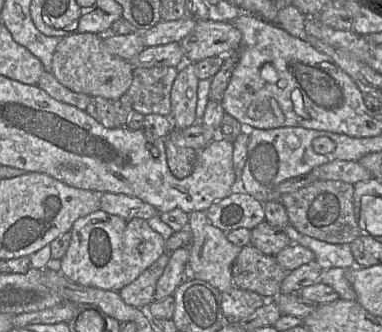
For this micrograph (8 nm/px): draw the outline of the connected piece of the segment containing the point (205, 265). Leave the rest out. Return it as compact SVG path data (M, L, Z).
M195 211L189 214L188 228L192 234L190 244L190 257L185 270L185 280L198 279L215 287L220 293L232 288L231 267L234 260L242 250L242 247L231 243L226 234L213 226L205 212Z

